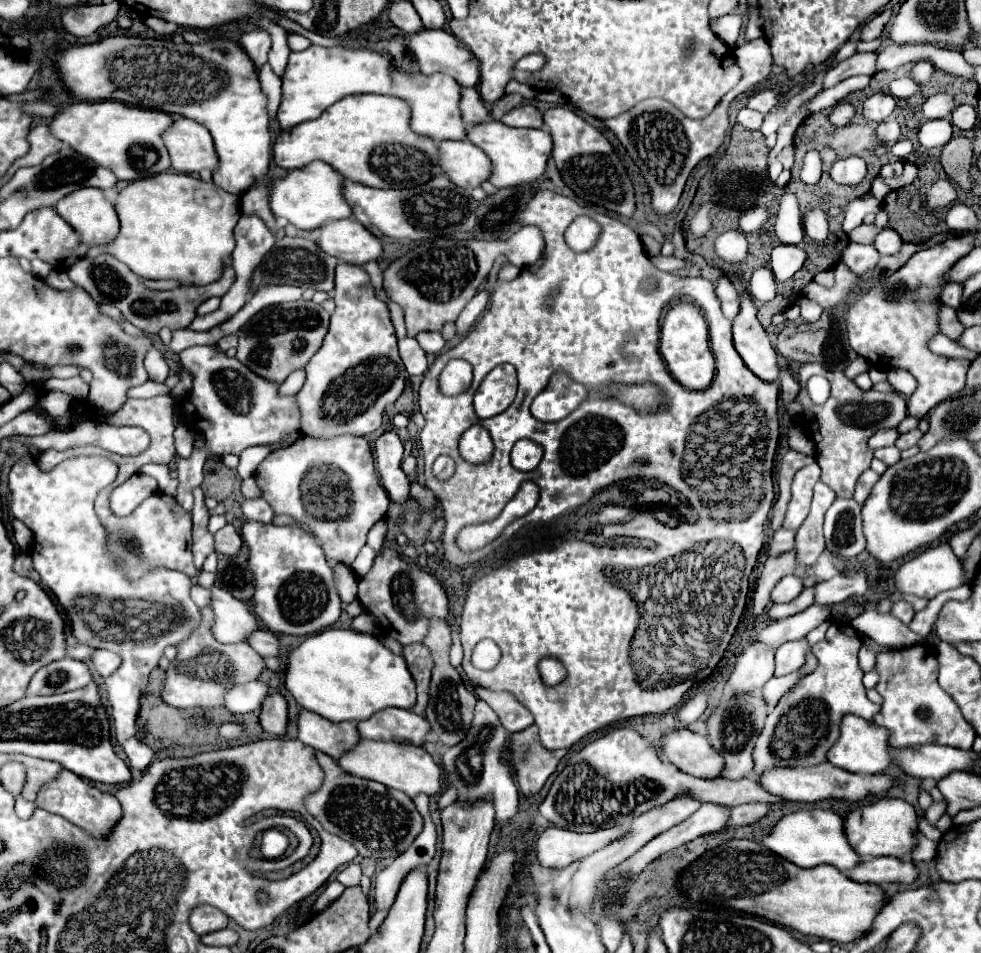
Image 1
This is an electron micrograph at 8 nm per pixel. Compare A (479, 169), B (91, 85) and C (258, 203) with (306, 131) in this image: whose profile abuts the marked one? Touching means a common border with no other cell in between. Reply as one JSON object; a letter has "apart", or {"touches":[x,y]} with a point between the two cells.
{"A":{"touches":[438,158]},"B":{"touches":[270,152]},"C":"apart"}

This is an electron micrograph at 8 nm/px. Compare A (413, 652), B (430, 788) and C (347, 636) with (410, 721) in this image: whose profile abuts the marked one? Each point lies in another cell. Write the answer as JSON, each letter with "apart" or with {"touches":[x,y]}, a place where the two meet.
{"A":{"touches":[417,713]},"B":{"touches":[392,740]},"C":{"touches":[384,709]}}

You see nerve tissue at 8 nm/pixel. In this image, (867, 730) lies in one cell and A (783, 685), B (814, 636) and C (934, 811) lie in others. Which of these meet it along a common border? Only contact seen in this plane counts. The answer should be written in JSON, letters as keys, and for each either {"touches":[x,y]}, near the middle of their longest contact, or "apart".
{"A":"apart","B":"apart","C":"apart"}

